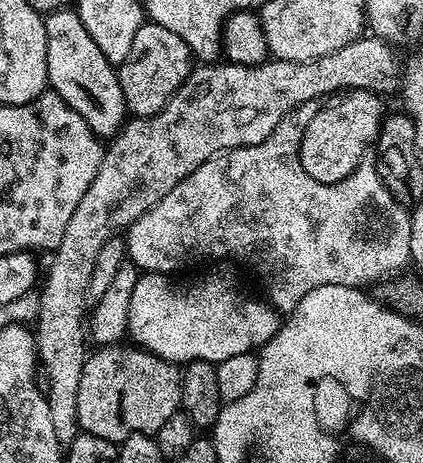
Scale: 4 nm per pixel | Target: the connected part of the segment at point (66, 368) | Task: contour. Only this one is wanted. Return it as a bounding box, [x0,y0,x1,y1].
[34,36,402,444]

